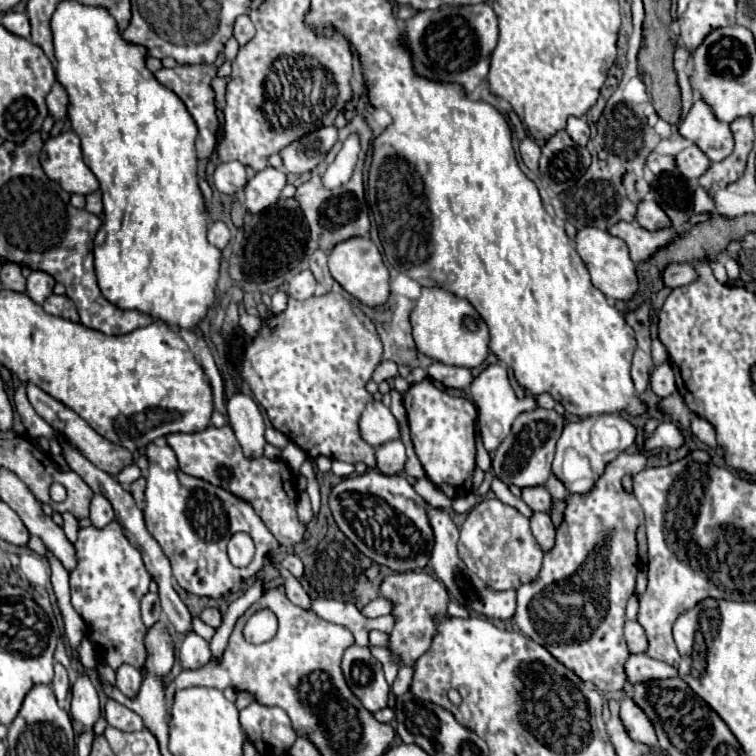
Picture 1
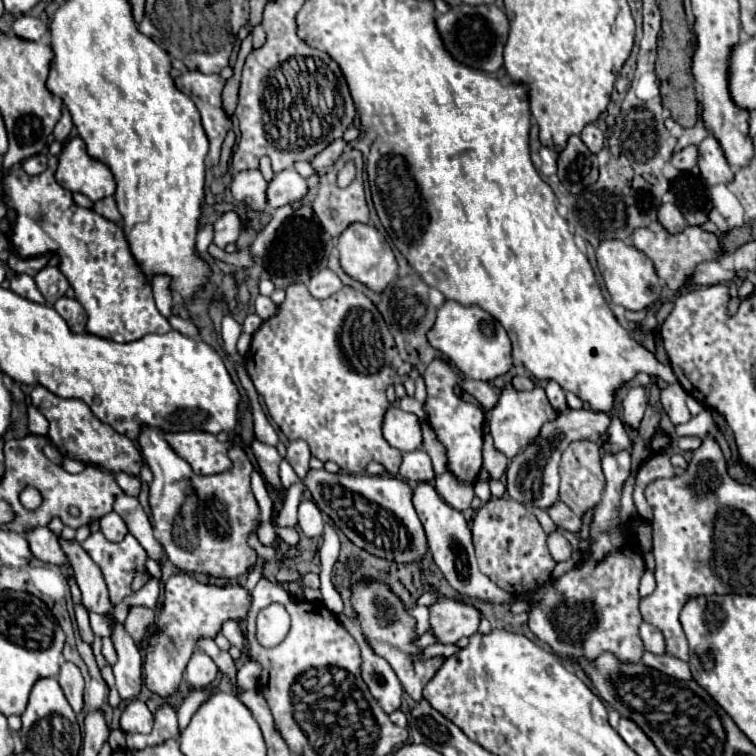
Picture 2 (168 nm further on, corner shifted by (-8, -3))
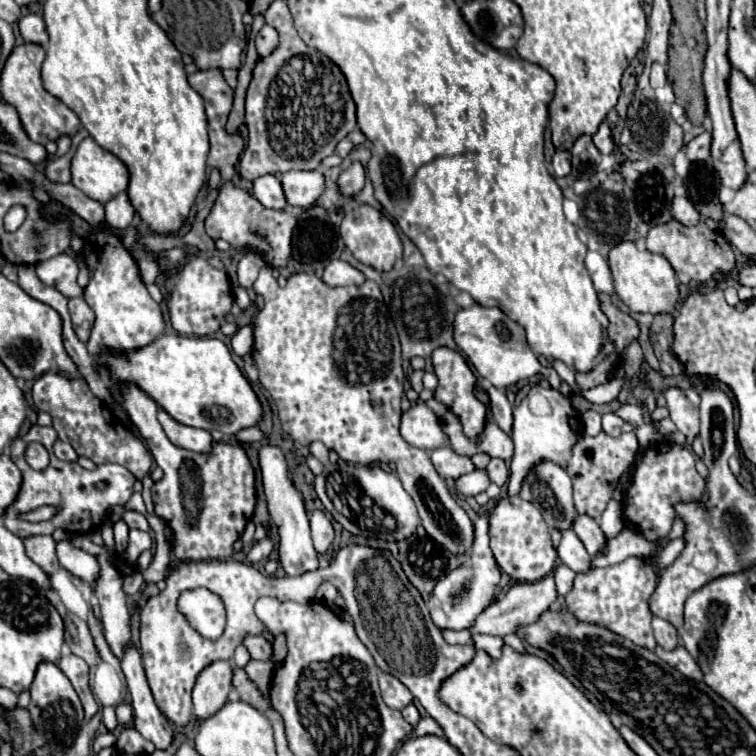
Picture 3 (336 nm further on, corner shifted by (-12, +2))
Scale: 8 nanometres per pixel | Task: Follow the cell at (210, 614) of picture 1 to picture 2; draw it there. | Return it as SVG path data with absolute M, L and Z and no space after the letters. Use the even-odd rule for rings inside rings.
M228 620L226 624L224 624L224 628L222 628L222 634L230 640L230 644L232 646L236 646L236 648L244 648L244 644L246 644L246 640L244 640L244 634L242 634L242 628L240 628L240 624L238 622L234 622L234 620Z

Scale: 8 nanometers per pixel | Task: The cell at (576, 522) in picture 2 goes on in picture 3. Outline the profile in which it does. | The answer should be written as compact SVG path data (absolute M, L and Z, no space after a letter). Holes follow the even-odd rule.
M576 515L574 523L572 523L572 531L580 537L580 541L584 543L584 547L590 555L596 555L606 547L606 537L604 537L602 529L588 515Z

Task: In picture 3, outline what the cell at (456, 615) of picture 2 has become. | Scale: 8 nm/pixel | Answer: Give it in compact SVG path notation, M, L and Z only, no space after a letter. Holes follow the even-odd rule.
M548 575L536 583L518 583L514 585L504 599L492 601L478 617L476 623L470 627L470 633L490 633L490 635L508 635L508 633L518 633L516 627L520 623L536 623L536 619L554 603L556 599L556 587L554 587L554 577Z

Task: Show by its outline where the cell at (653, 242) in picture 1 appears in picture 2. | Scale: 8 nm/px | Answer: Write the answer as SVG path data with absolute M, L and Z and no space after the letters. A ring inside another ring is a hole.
M688 226L680 234L670 234L664 228L658 230L658 232L652 232L650 228L638 228L638 230L634 230L634 246L654 262L658 276L674 292L678 292L680 288L684 288L688 284L690 276L694 274L694 270L700 262L704 262L704 260L722 260L722 256L724 256L718 238L714 234L702 230L700 226Z

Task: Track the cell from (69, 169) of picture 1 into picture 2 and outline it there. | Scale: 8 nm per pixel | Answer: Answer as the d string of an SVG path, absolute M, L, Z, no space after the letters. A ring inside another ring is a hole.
M74 138L60 154L60 164L56 170L56 180L62 188L70 192L80 192L92 202L112 196L116 192L116 182L110 168L88 156L82 138Z

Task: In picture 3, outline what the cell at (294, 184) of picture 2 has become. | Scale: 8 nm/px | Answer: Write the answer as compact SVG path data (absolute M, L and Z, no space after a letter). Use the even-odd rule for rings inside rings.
M286 171L280 181L288 205L304 209L312 207L324 191L324 175L320 171Z

